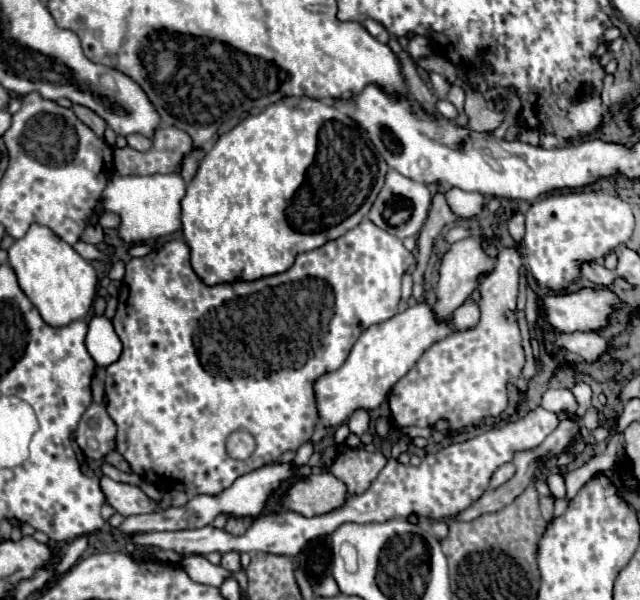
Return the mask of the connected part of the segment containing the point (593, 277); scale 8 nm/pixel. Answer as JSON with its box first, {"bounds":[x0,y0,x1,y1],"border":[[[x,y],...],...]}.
{"bounds":[580,261,616,287],"border":[[[596,261],[580,265],[580,273],[582,273],[584,279],[588,279],[588,281],[600,285],[600,287],[608,287],[614,281],[614,277],[616,277],[612,271],[608,271],[604,265],[600,265]]]}

